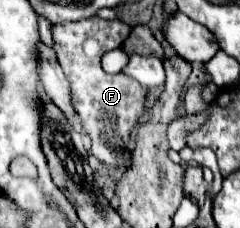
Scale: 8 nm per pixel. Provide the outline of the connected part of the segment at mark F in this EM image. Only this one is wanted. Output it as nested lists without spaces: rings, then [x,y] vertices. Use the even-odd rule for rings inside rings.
[[[98,16],[52,28],[58,62],[72,84],[74,110],[82,118],[82,126],[92,138],[90,154],[100,162],[118,166],[122,170],[128,166],[128,156],[124,156],[124,152],[130,142],[130,132],[144,114],[146,92],[138,86],[138,82],[124,74],[106,74],[100,66],[100,58],[106,50],[120,48],[128,36],[128,30],[128,24],[122,20],[102,20]]]

